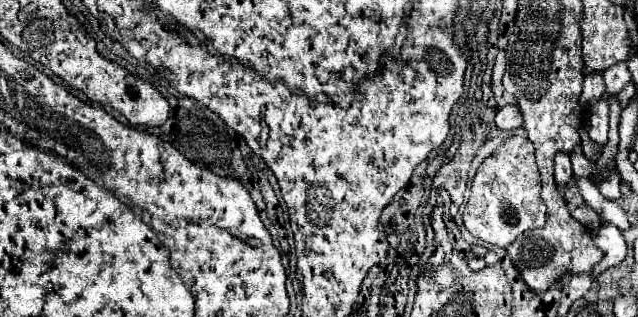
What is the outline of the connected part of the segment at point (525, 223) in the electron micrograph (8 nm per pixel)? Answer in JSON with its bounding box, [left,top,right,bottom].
[463,134,545,248]

